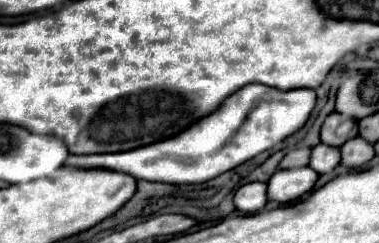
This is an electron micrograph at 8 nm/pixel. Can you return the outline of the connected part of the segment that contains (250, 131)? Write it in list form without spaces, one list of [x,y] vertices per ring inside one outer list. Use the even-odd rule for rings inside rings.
[[[251,83],[227,97],[217,111],[195,121],[177,137],[169,137],[127,153],[109,155],[69,155],[63,165],[79,169],[109,169],[127,173],[135,179],[171,185],[199,185],[217,175],[253,159],[255,155],[281,143],[291,133],[299,131],[315,107],[313,89],[279,91],[267,85]]]

